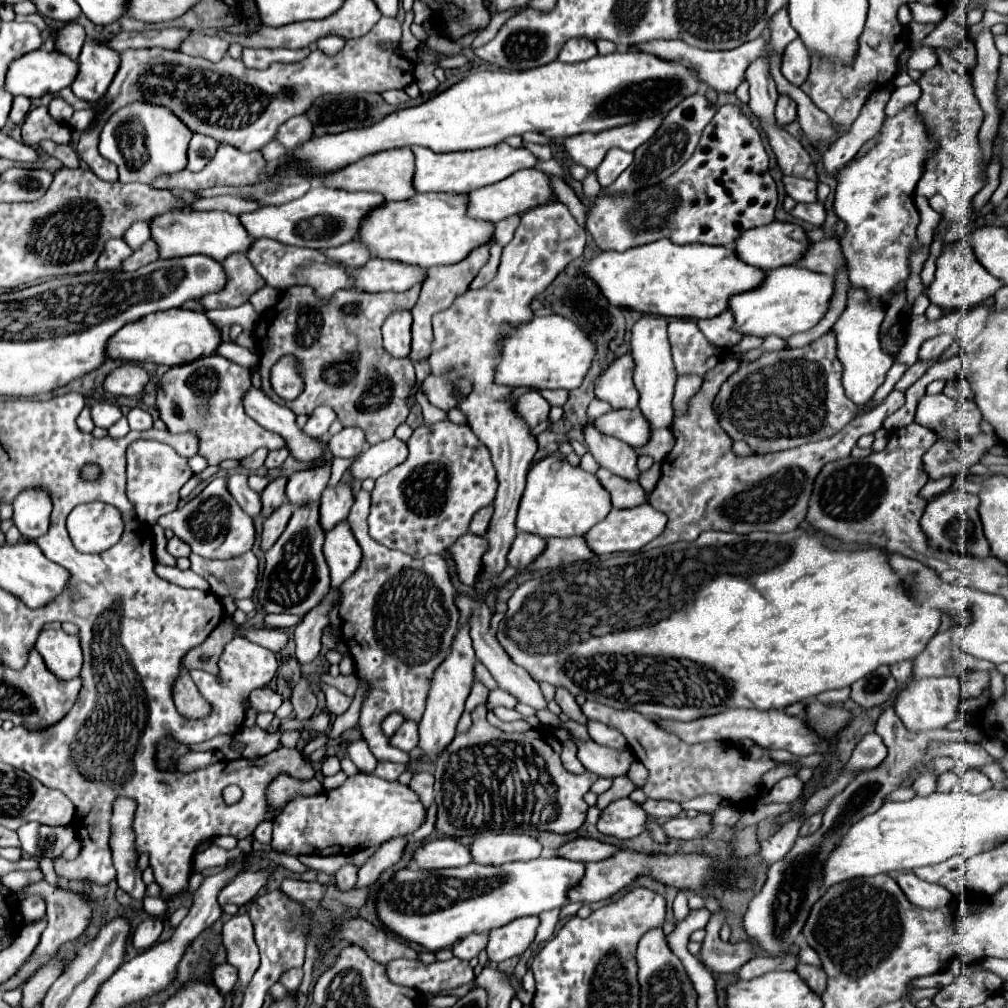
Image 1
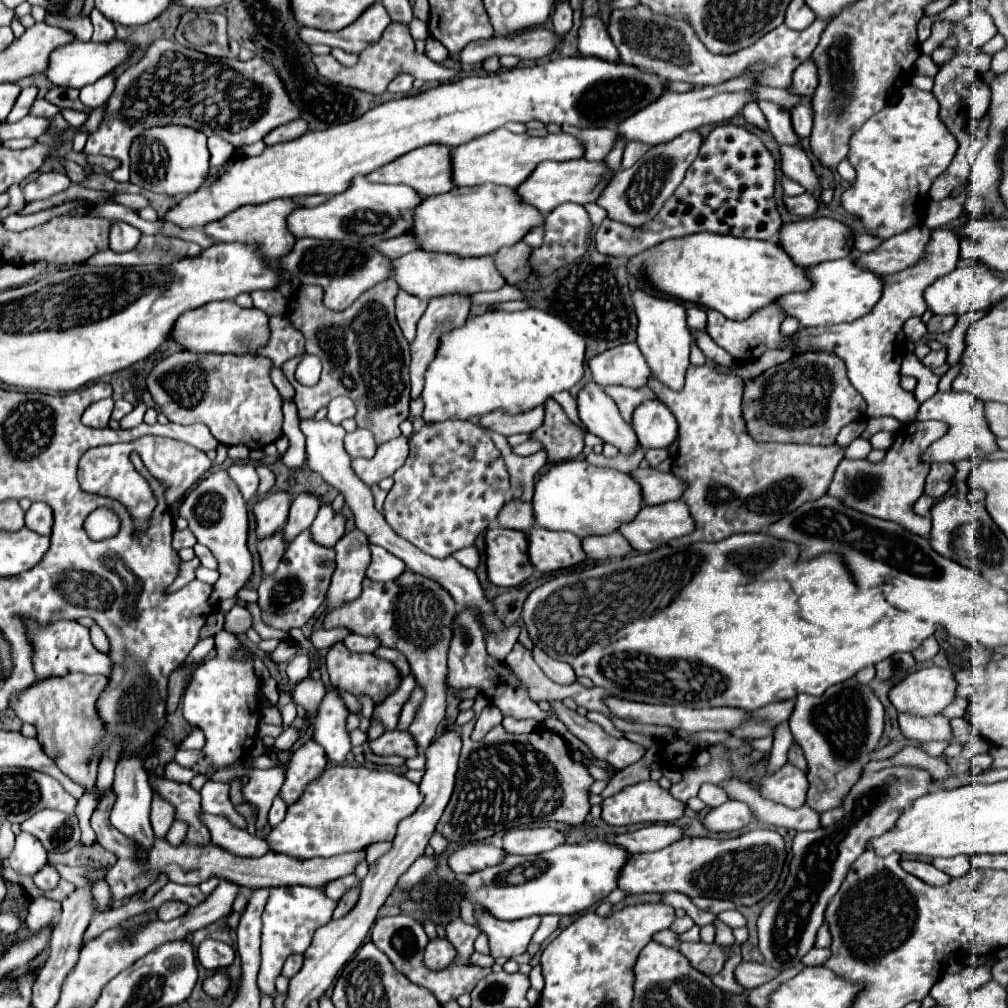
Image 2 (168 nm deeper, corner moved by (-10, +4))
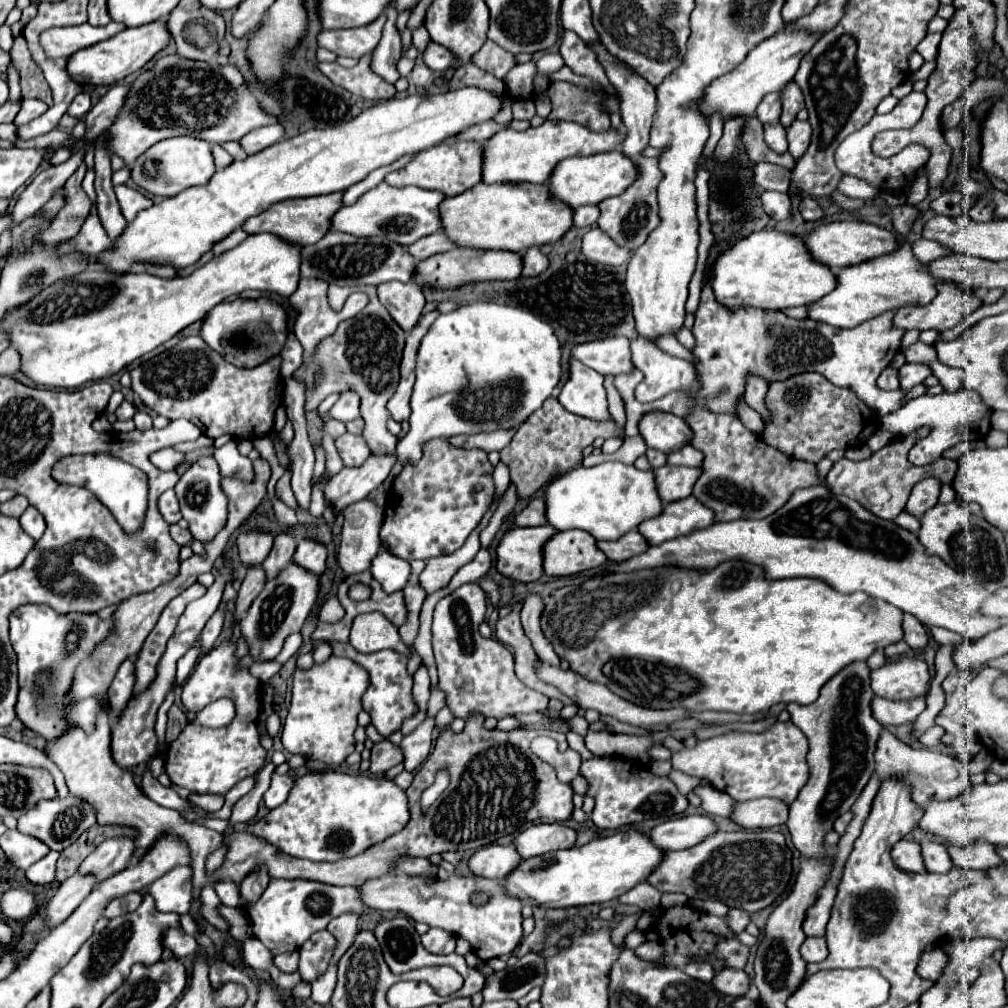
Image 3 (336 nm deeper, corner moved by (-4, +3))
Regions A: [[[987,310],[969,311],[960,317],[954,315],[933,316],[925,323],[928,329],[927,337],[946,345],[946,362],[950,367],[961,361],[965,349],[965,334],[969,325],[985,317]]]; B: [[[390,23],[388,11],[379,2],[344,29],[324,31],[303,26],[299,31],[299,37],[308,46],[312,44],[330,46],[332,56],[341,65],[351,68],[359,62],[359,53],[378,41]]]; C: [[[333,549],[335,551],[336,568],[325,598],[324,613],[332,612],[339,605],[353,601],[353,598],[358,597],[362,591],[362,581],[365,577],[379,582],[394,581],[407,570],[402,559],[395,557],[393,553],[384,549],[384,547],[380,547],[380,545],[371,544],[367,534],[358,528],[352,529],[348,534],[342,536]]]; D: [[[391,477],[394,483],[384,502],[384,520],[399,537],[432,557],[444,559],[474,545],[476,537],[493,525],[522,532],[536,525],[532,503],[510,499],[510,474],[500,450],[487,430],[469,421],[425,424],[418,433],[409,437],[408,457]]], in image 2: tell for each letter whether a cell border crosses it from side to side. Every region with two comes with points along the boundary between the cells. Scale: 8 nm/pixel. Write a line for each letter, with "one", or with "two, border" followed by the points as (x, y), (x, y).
A: two, border (957, 318), (953, 326), (946, 332), (928, 333)
B: two, border (331, 48), (338, 47), (358, 55)
C: two, border (371, 544), (370, 562), (367, 566), (366, 576)
D: two, border (510, 499), (499, 510), (494, 519), (495, 524)

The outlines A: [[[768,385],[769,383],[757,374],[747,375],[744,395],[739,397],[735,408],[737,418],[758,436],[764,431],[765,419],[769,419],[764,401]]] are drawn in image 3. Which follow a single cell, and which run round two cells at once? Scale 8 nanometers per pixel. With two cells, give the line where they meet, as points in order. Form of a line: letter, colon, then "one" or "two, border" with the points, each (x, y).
A: two, border (743, 395), (745, 402), (764, 420)

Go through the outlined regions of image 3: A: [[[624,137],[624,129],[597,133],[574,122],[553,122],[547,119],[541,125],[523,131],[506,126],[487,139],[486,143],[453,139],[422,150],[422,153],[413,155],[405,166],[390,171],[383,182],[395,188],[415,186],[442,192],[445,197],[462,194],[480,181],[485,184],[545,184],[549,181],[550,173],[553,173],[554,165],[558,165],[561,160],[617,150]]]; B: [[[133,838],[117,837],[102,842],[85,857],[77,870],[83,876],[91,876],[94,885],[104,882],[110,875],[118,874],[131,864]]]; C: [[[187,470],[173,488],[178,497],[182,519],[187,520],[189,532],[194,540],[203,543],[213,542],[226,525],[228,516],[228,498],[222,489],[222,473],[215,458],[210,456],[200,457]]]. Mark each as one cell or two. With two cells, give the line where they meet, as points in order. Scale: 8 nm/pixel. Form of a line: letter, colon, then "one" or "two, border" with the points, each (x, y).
A: two, border (483, 143), (481, 145), (481, 180)
B: one
C: one

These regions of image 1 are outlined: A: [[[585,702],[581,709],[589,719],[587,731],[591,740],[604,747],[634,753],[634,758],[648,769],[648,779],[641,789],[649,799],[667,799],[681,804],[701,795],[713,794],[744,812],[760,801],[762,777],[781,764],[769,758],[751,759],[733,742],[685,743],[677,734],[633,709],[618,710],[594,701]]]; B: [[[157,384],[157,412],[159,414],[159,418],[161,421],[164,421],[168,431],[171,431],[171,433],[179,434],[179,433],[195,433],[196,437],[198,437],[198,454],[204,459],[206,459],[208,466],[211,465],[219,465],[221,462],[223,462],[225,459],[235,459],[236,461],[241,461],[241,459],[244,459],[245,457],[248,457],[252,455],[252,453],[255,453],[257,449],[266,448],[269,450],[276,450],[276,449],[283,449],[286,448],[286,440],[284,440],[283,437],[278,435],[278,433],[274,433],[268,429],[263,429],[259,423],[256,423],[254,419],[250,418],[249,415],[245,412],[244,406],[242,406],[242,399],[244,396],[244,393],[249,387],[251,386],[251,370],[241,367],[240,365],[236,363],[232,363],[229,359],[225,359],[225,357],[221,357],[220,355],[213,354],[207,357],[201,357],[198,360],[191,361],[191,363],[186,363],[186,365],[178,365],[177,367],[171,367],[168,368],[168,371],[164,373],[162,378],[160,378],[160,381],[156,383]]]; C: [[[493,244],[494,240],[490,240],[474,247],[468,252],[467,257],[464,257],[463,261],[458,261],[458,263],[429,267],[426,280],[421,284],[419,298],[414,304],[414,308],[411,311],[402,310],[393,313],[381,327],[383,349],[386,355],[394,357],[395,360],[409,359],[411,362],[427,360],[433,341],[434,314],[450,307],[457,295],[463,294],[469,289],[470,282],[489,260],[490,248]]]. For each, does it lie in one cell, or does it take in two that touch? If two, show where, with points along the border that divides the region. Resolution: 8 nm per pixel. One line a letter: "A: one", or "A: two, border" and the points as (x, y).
A: two, border (589, 720), (602, 722), (617, 730), (625, 738), (629, 749)
B: one
C: two, border (411, 311), (411, 345), (408, 358)

